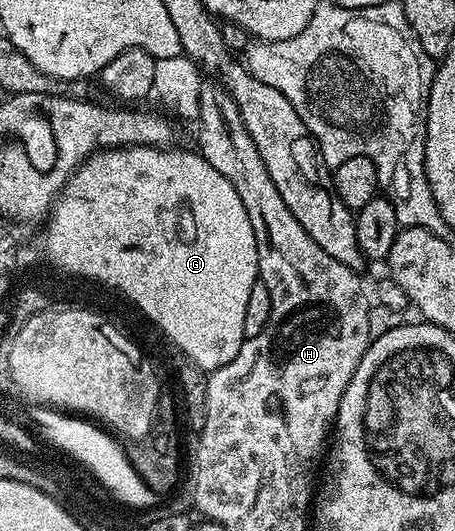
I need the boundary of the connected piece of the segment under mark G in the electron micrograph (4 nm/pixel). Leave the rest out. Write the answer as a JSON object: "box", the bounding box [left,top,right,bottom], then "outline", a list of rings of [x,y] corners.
{"box":[44,146,258,372],"outline":[[[128,146],[113,150],[99,149],[90,155],[66,181],[62,191],[58,193],[52,205],[52,213],[44,223],[46,242],[44,249],[54,254],[66,270],[78,274],[94,274],[94,278],[103,278],[106,282],[114,282],[114,286],[126,290],[130,298],[138,298],[142,303],[144,315],[155,323],[157,329],[169,341],[174,342],[186,357],[199,369],[209,372],[218,370],[228,364],[240,352],[244,341],[244,308],[248,308],[248,295],[251,294],[258,277],[258,253],[256,252],[256,236],[252,232],[252,224],[248,220],[248,212],[244,212],[244,204],[240,204],[240,196],[236,196],[236,188],[208,164],[202,155],[190,150],[174,150],[175,148],[159,148],[156,146]]]}

